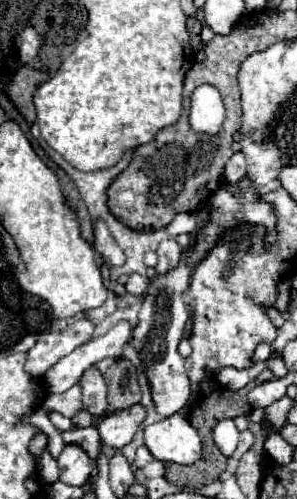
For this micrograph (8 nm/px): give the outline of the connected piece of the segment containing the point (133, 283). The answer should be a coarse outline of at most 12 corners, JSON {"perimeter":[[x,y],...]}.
{"perimeter":[[131,274],[125,288],[129,294],[145,296],[149,280]]}

